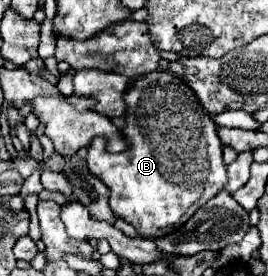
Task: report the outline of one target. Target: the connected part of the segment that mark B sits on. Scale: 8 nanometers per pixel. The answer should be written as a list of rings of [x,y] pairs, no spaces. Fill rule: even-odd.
[[[170,70],[134,78],[124,100],[126,126],[122,136],[128,142],[128,150],[112,154],[106,138],[94,138],[88,146],[86,162],[90,172],[110,188],[112,212],[130,222],[138,236],[160,238],[182,226],[194,210],[226,186],[218,126],[196,94]]]

